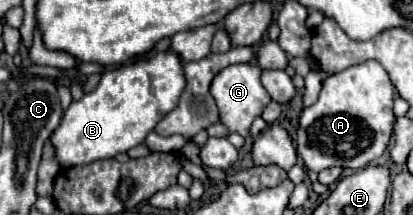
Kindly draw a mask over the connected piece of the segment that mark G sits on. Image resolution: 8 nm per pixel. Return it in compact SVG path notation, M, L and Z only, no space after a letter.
M241 63L241 65L229 65L221 73L215 75L211 83L211 95L215 97L215 103L219 107L219 119L229 129L243 137L249 135L249 127L257 115L263 113L267 103L271 101L269 93L259 81L261 69L255 63Z

